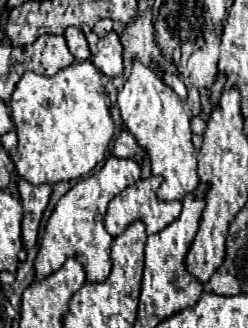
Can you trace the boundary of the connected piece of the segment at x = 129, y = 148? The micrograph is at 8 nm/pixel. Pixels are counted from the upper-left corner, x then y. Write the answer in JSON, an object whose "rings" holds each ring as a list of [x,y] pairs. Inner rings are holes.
{"rings":[[[123,129],[119,133],[119,137],[115,139],[115,145],[113,145],[113,155],[115,157],[127,157],[127,159],[133,159],[139,163],[141,167],[141,177],[147,179],[151,175],[151,161],[149,161],[149,155],[147,151],[137,143],[137,139],[127,131]]]}

